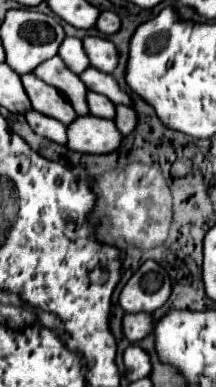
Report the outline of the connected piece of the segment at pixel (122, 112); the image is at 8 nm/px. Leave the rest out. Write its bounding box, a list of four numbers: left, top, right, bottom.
[116,106,136,136]

